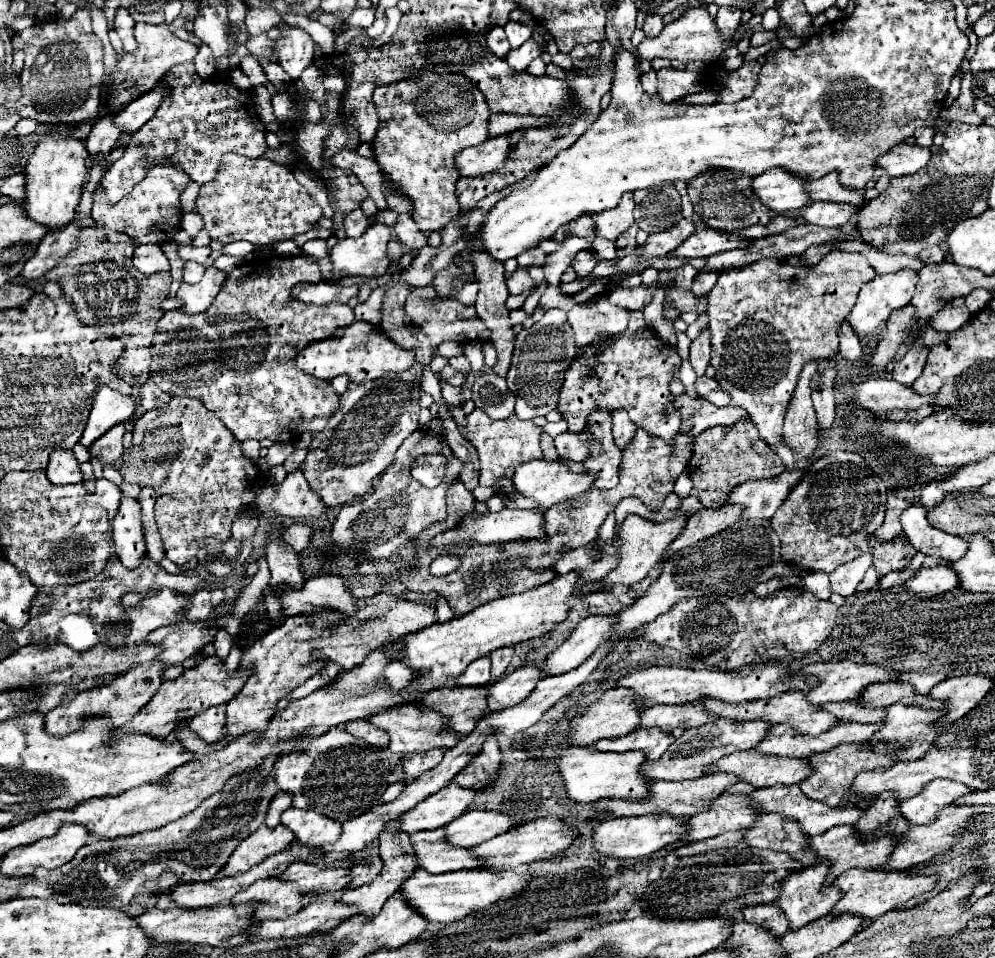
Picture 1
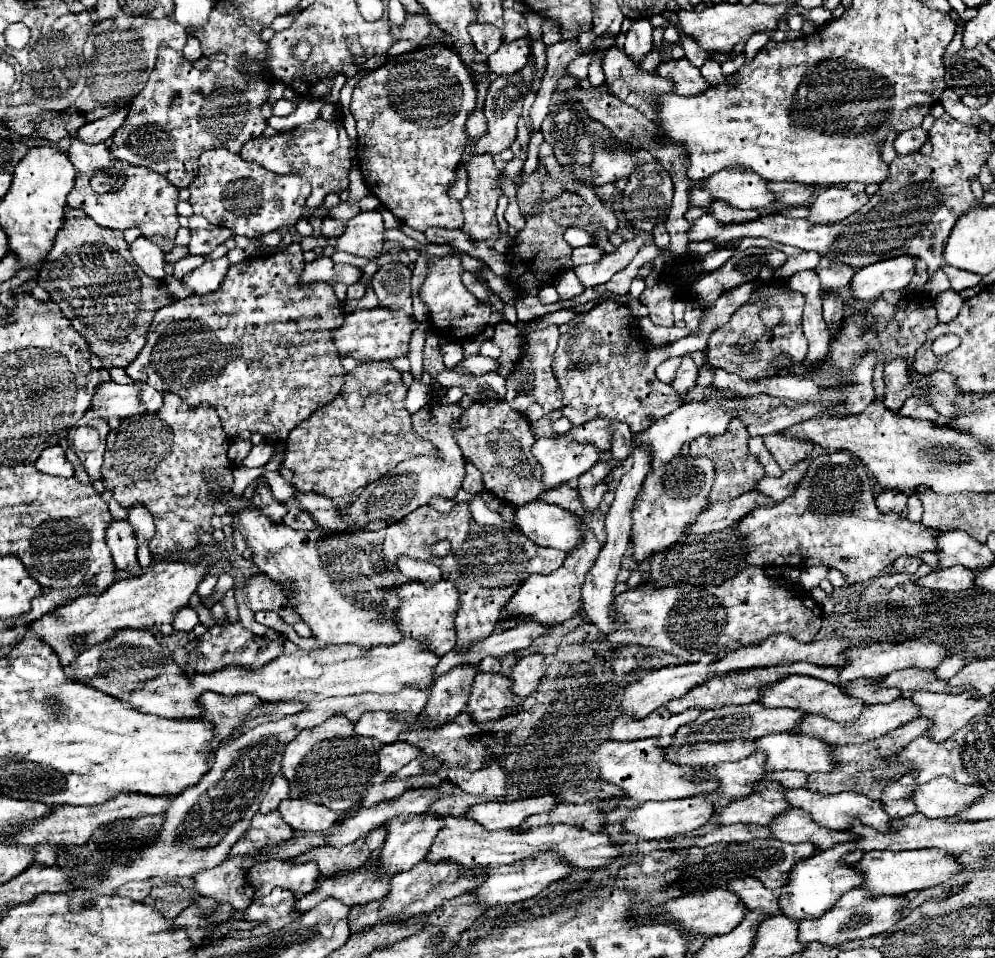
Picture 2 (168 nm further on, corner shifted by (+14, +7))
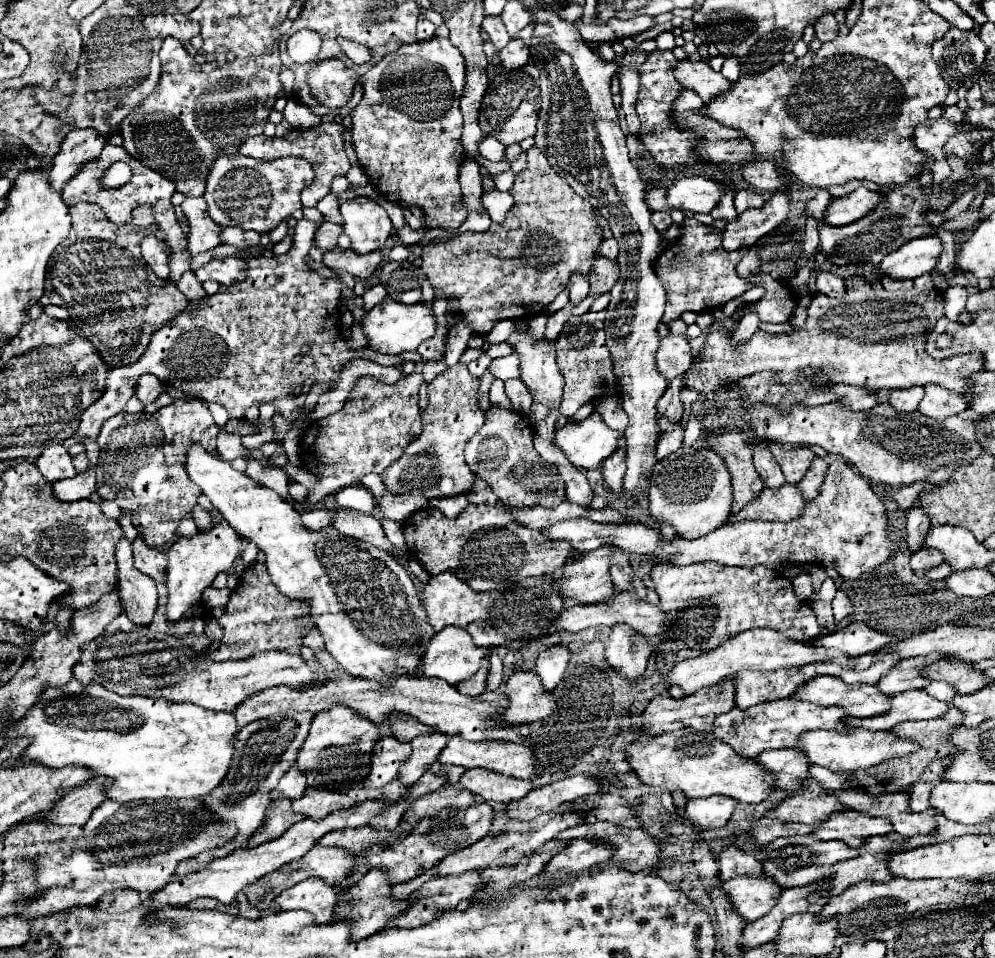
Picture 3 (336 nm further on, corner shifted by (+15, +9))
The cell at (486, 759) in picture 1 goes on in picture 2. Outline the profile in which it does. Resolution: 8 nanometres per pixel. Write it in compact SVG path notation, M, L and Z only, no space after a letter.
M488 758L486 766L480 770L454 766L448 770L448 780L470 794L482 794L494 800L502 800L506 796L506 774L494 758Z

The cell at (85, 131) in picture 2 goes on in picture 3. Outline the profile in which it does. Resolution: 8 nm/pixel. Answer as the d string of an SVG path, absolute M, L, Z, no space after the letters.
M93 128L71 130L65 136L61 150L49 170L49 184L53 184L53 190L61 194L63 184L69 182L69 178L73 178L73 174L77 174L83 164L97 160L105 144L107 138L97 134Z

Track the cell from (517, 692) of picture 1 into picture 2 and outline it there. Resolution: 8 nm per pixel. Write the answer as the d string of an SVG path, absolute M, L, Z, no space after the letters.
M540 654L522 656L516 662L516 666L512 668L510 676L508 676L512 680L510 692L514 692L520 698L530 696L536 690L536 686L540 682L540 678L544 676L544 672L546 672L546 666L544 666L544 658Z

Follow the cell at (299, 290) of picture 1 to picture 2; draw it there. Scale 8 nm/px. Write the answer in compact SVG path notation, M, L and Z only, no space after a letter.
M318 256L314 262L306 264L306 268L300 274L300 284L312 284L312 282L326 282L326 284L336 284L342 282L346 286L358 282L362 272L356 266L350 264L336 264L332 258Z

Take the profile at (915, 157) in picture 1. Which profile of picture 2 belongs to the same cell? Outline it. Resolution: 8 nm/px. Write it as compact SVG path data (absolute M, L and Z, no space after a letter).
M914 128L914 130L908 130L908 132L902 132L896 140L894 140L894 150L896 154L900 156L908 156L908 154L914 154L920 150L920 146L926 142L928 134L922 130L922 128Z

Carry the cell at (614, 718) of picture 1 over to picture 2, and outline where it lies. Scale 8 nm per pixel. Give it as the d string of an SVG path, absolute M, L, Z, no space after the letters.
M704 656L696 664L674 664L674 666L664 666L664 668L658 668L658 670L646 670L646 674L638 676L634 682L630 682L624 688L622 702L616 708L616 712L638 716L638 718L646 718L650 712L658 710L668 700L674 700L678 696L684 696L690 688L706 682L708 680L708 664L712 660L716 660L716 658L714 656Z

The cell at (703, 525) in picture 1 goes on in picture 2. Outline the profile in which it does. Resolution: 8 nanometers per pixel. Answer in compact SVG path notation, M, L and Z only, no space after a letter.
M746 492L742 496L736 496L728 502L714 502L702 514L696 516L694 524L686 528L686 534L706 534L706 532L720 532L724 528L730 528L738 524L748 512L752 512L758 506L772 506L774 502L758 492Z

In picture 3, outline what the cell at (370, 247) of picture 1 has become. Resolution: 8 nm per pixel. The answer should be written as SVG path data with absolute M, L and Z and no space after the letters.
M359 196L341 202L341 216L345 220L343 232L351 238L351 248L357 254L381 250L391 236L393 224L383 206L375 200Z

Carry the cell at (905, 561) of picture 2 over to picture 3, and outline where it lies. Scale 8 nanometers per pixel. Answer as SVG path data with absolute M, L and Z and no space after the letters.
M919 550L911 554L911 568L913 570L929 570L933 566L939 566L943 562L939 550Z

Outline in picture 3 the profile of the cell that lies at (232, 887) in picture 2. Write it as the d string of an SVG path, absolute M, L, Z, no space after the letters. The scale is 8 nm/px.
M239 894L239 916L249 918L249 920L257 920L261 916L261 912L255 906L251 906L243 894Z

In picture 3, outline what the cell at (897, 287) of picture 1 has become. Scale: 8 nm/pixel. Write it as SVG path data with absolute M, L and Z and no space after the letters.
M937 236L915 238L881 262L879 276L885 274L895 280L919 278L923 274L933 272L941 252L943 252L943 242Z

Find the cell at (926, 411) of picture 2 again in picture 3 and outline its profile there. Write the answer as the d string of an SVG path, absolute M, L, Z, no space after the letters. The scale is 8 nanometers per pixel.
M929 384L929 386L925 386L925 396L923 396L917 410L921 414L927 414L929 418L945 420L949 416L961 414L967 408L969 408L969 402L963 394L955 394L955 392L941 388L941 386Z

